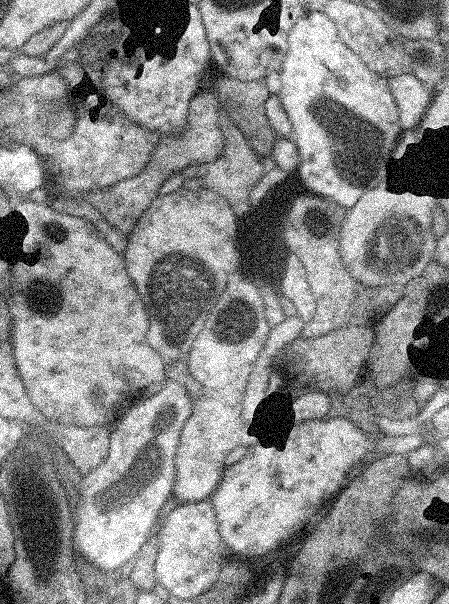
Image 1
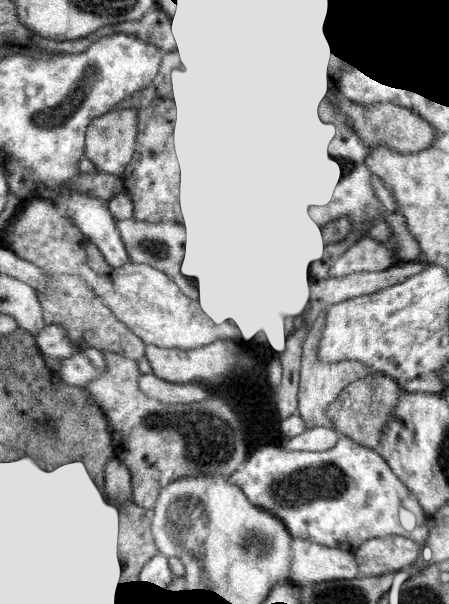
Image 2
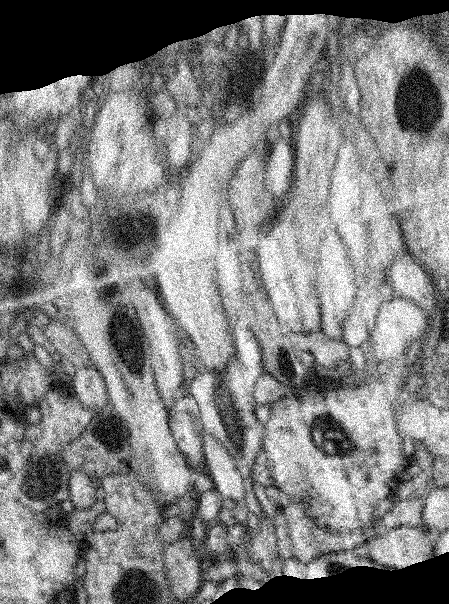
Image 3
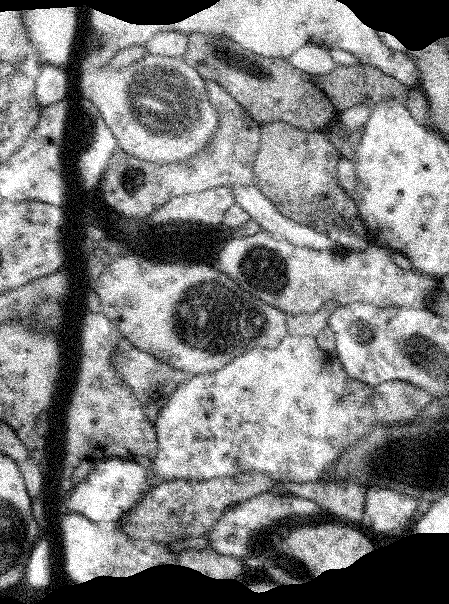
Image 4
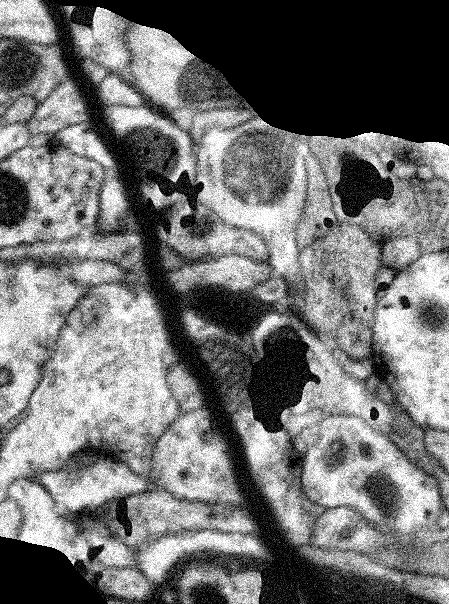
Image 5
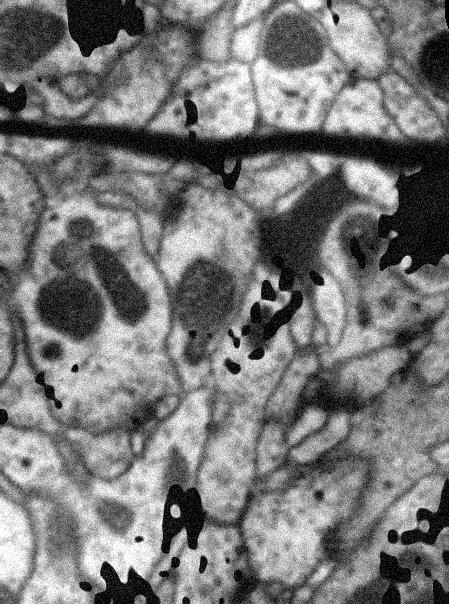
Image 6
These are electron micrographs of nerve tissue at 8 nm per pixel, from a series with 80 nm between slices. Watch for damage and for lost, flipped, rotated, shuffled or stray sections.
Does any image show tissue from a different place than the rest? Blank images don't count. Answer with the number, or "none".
3

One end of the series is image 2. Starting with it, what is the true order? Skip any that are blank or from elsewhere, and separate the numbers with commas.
2, 6, 1, 4, 5

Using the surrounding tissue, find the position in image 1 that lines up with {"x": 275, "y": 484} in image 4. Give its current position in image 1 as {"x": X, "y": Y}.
{"x": 16, "y": 326}

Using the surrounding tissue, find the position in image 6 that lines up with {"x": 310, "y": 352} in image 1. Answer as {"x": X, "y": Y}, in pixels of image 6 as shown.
{"x": 334, "y": 370}

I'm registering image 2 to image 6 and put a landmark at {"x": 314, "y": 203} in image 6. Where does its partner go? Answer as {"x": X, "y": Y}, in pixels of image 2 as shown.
{"x": 267, "y": 413}

